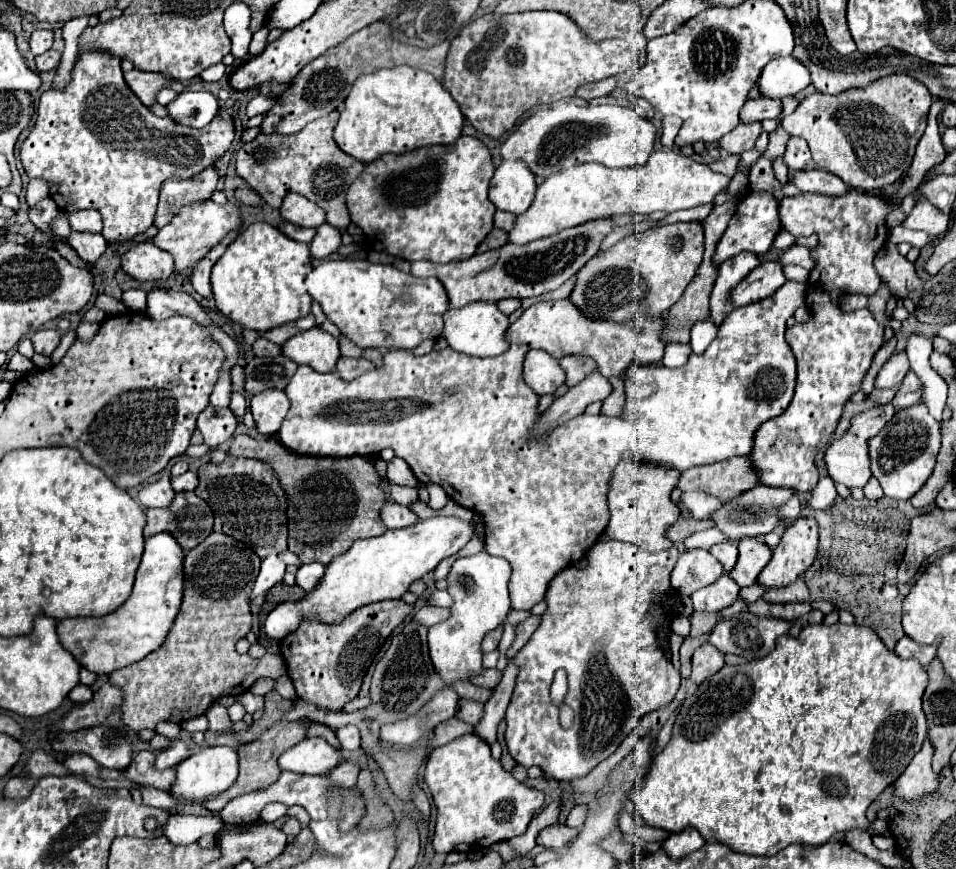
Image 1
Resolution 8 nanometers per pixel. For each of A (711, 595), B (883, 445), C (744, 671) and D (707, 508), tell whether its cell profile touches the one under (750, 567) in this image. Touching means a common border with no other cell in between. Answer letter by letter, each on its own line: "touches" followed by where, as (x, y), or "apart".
A: touches (733, 580)
B: apart
C: apart
D: apart

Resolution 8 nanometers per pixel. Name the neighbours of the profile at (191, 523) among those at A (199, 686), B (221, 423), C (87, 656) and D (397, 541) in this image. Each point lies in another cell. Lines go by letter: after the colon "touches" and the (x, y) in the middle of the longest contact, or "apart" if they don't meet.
A: touches (200, 542)
B: apart
C: touches (171, 536)
D: apart

